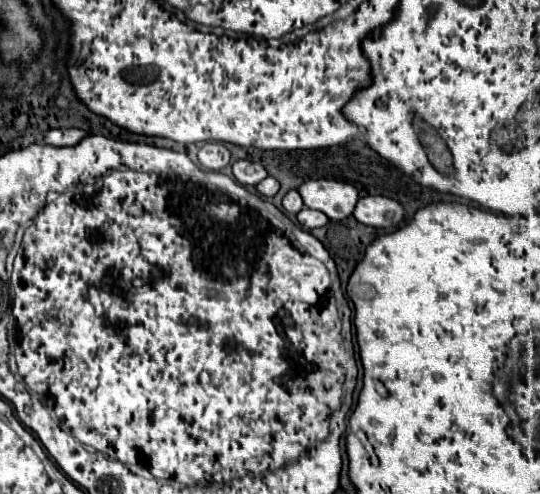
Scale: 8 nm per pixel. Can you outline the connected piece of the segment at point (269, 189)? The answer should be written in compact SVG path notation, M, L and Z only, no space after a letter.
M266 177L266 179L262 179L262 181L256 185L256 189L258 189L258 193L264 195L264 197L274 197L274 195L278 193L278 189L280 189L280 183L278 183L274 177Z

